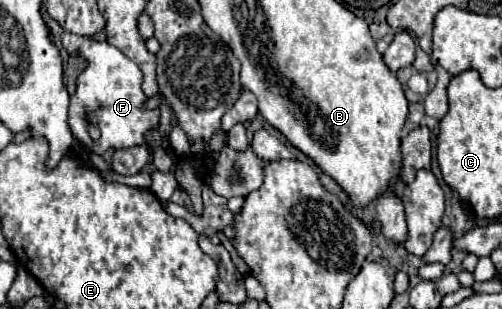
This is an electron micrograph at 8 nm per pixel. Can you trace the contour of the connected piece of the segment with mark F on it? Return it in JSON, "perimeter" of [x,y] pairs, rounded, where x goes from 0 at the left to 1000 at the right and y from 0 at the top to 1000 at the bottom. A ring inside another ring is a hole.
{"perimeter":[[[131,104],[124,117],[124,149],[135,162],[135,175],[159,175],[175,201],[175,214],[155,239],[151,304],[139,317],[135,401],[143,414],[143,434],[155,447],[155,460],[171,485],[183,485],[191,498],[207,498],[215,479],[235,485],[235,479],[263,479],[263,472],[287,466],[287,427],[315,401],[319,362],[315,350],[311,356],[287,350],[291,311],[283,298],[279,220],[215,136],[195,136],[183,123]],[[171,375],[179,375],[183,395],[195,401],[203,427],[195,460],[187,460],[175,434],[175,408],[167,388]]]}

